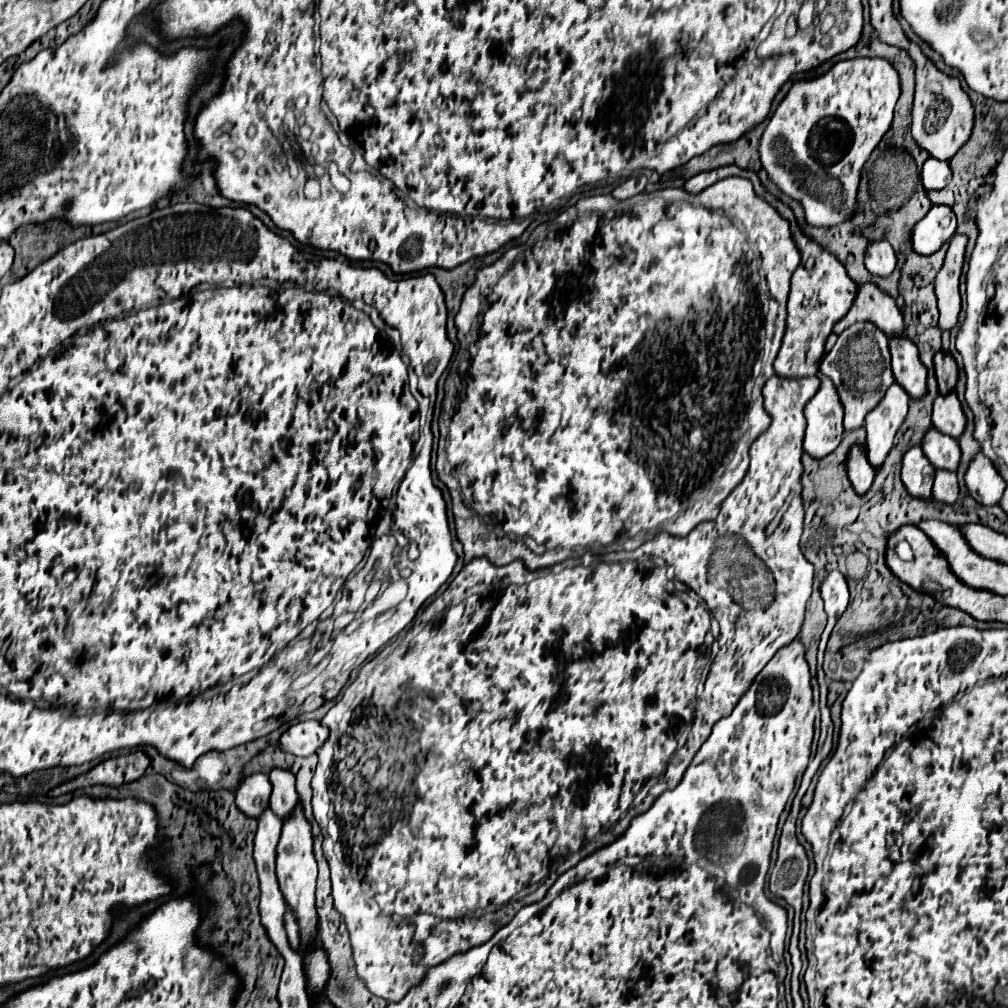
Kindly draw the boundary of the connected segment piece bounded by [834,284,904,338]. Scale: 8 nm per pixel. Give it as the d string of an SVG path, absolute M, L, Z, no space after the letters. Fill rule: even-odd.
M874 284L858 286L856 304L834 326L834 334L842 334L848 326L852 326L854 322L860 322L860 320L874 322L888 338L890 336L904 336L902 310L896 306L896 302L886 292L882 292Z

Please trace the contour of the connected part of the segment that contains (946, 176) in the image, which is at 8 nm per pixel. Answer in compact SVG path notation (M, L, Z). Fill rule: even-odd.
M928 158L922 168L922 186L926 190L940 190L952 180L952 170L948 160L936 160Z

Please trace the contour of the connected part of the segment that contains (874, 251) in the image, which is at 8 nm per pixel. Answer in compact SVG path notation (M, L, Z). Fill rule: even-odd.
M870 244L866 252L866 268L874 276L890 276L896 268L896 252L890 244Z

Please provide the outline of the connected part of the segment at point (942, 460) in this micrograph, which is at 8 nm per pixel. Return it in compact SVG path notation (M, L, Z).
M934 428L928 430L928 434L924 436L922 450L934 468L944 468L948 472L956 472L960 466L962 452L960 452L958 442L952 440L950 436L936 432Z

